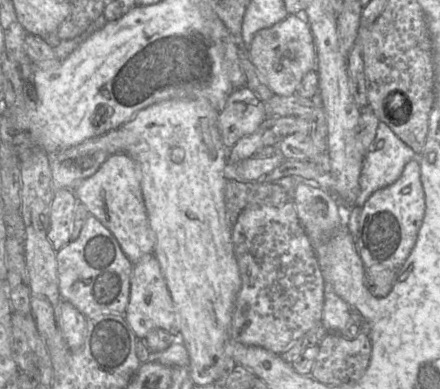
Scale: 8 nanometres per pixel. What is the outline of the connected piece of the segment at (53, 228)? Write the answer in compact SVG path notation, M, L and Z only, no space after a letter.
M71 189L54 191L50 205L48 239L55 251L70 242L75 207L78 200Z

